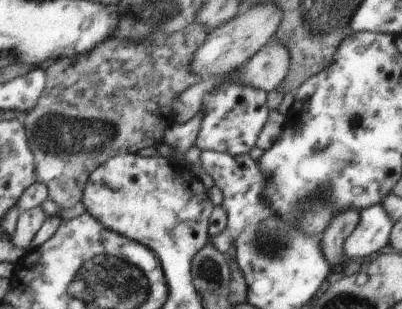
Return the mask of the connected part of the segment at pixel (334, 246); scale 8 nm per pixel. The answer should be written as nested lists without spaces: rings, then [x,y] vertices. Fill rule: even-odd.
[[[344,209],[342,213],[338,213],[332,219],[328,229],[325,229],[320,237],[324,257],[335,272],[340,269],[344,255],[344,243],[352,235],[352,231],[356,229],[357,223],[360,223],[358,211],[356,209]]]

